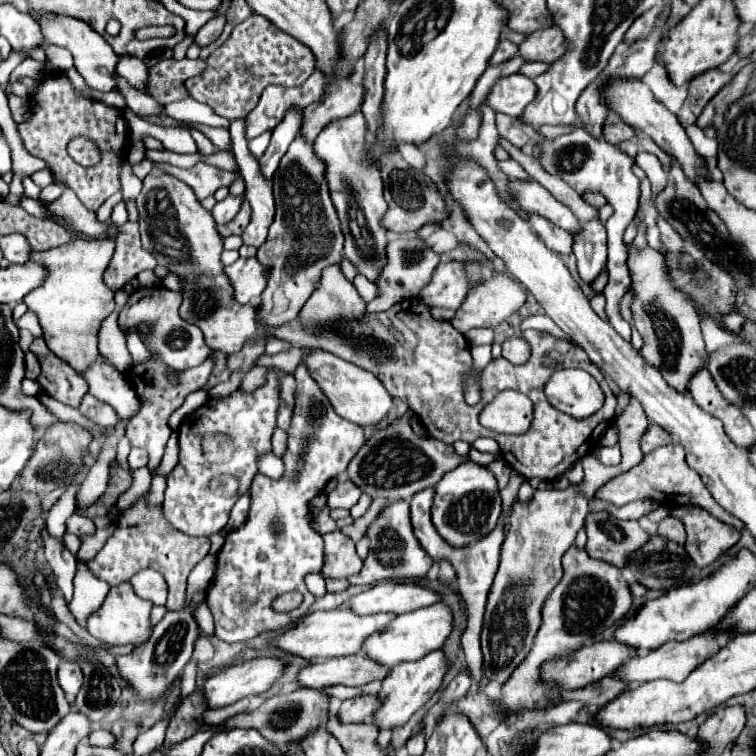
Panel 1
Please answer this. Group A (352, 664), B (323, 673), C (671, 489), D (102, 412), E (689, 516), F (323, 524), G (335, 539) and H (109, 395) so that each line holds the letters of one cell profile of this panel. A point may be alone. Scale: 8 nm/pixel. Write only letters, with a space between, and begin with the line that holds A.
A B
C
D
E
F
G
H

